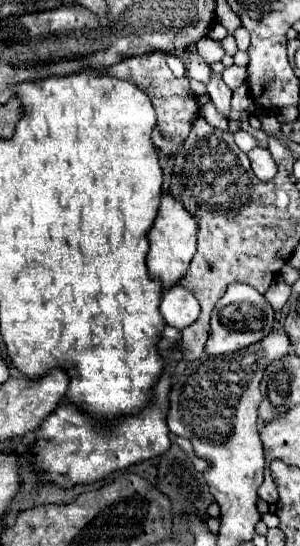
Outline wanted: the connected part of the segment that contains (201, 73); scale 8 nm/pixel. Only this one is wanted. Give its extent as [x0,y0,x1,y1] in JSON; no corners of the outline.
[186,53,210,83]

